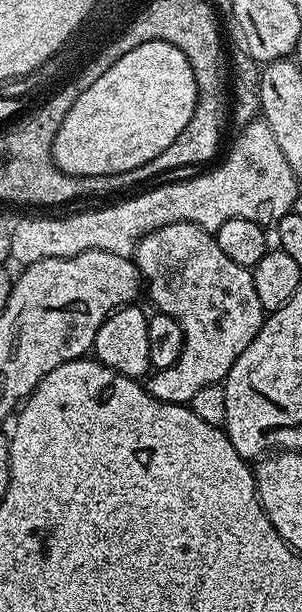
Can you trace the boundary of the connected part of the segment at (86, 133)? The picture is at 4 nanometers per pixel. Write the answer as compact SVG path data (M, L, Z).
M164 40L145 42L129 50L101 78L91 80L88 85L80 91L77 102L69 106L69 114L65 114L65 122L61 122L51 147L55 165L70 176L112 176L145 166L149 158L157 158L161 150L173 146L177 134L189 126L199 101L195 68L177 46Z

